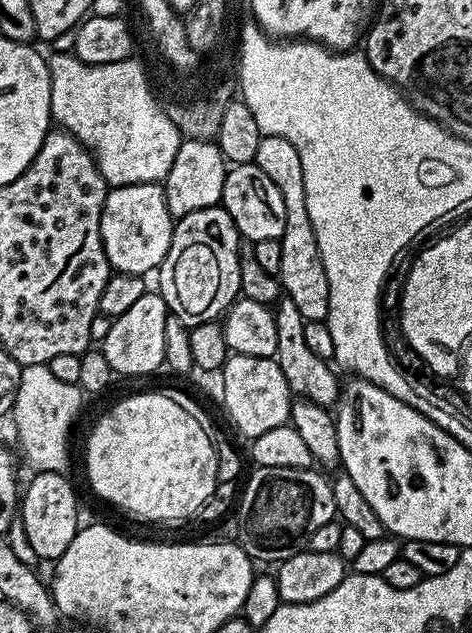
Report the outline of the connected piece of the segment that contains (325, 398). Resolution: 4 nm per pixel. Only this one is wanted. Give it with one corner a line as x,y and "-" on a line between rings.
282,295
275,305
273,314
275,318
275,350
279,370
283,370
283,378
287,378
290,393
296,394
300,399
317,403
325,409
332,409
340,401
342,381
337,381
337,376
332,372
330,361
318,358
309,347
307,338
303,335
305,319
303,314
295,307
291,298

